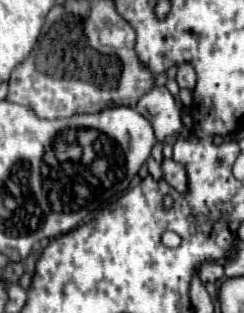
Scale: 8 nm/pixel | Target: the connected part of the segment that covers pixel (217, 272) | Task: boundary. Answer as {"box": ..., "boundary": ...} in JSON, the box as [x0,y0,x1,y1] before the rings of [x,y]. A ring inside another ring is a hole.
{"box":[199,261,223,281],"boundary":[[[205,261],[199,269],[201,281],[219,281],[223,277],[223,267],[217,261]]]}

